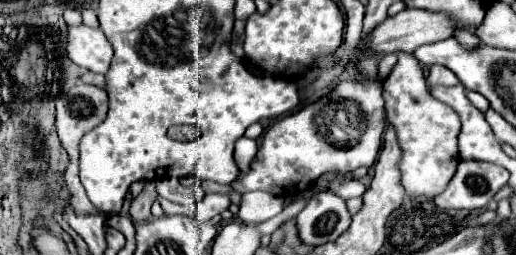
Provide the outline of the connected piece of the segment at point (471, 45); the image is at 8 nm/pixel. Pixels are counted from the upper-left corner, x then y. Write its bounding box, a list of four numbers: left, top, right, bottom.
[454,29,482,49]

